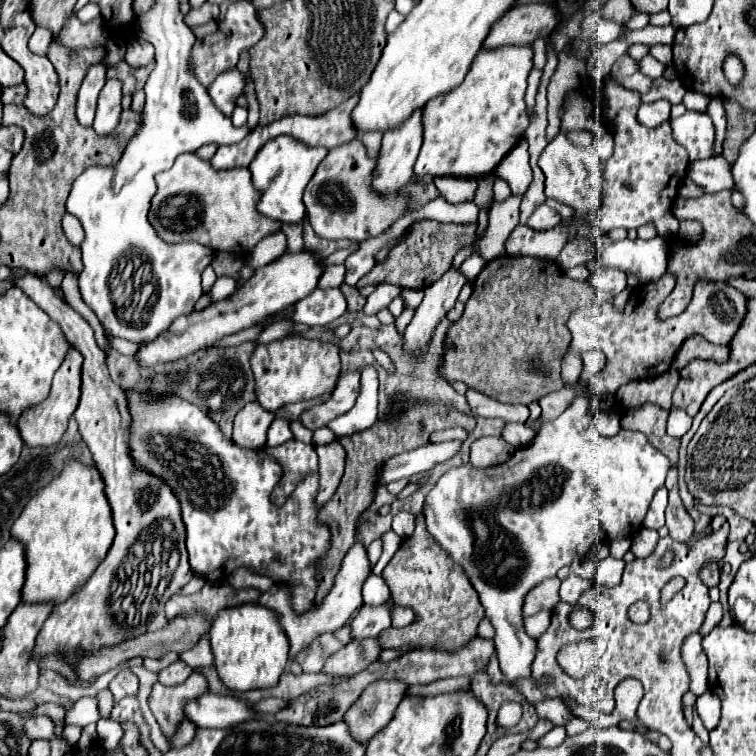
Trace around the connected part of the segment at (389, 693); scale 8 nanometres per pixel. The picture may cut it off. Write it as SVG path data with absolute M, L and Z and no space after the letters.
M376 680L346 712L344 722L350 726L352 736L360 742L368 742L378 734L394 716L396 706L406 694L408 684L400 680Z

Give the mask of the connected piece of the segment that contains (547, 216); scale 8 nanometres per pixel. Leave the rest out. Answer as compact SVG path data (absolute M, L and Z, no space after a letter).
M540 204L532 216L526 220L526 226L532 228L532 230L538 230L538 232L544 232L544 230L550 230L550 228L556 228L560 224L560 214L554 212L552 208L548 208L546 204Z

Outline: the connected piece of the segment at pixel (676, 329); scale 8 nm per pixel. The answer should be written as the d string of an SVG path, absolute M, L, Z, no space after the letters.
M666 272L656 282L636 286L624 308L616 308L612 302L602 302L594 308L594 312L592 306L584 306L572 314L572 318L568 320L568 328L572 332L570 348L576 354L588 350L602 350L608 358L608 364L600 374L600 382L596 382L594 386L596 394L614 394L622 384L628 384L632 380L648 380L664 374L670 368L682 342L694 334L704 336L712 344L728 344L732 340L746 312L748 298L742 292L728 286L726 282L698 280L686 312L662 322L656 318L656 308L674 290L674 284L674 274Z

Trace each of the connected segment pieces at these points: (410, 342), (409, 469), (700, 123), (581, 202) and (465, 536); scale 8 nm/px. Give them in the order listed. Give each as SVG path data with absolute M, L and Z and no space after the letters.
M450 268L440 280L424 288L426 296L416 308L416 314L404 332L408 350L420 350L430 342L434 326L446 316L448 310L454 308L466 282L468 278L460 272L460 268Z
M450 440L440 444L428 442L424 446L418 446L416 450L394 456L394 460L388 460L388 464L384 464L384 472L380 474L380 484L388 484L392 480L410 478L412 474L428 472L434 466L450 460L460 450L460 446L462 446L460 440Z
M686 112L682 120L672 120L670 124L672 138L688 150L692 162L714 154L714 124L708 114Z
M560 132L544 148L544 152L542 152L540 160L538 160L538 166L542 168L542 172L546 176L546 188L544 188L544 192L546 192L548 198L554 198L554 200L570 206L576 212L576 216L584 216L588 212L594 214L600 208L600 204L602 204L602 186L600 186L602 178L594 176L594 174L590 176L590 172L584 166L584 150L578 148L578 146L574 146L566 138L566 134Z
M578 396L572 406L562 414L558 416L556 420L544 424L538 432L538 436L534 438L534 442L526 448L520 448L512 454L512 458L500 466L492 466L492 468L472 468L470 464L466 466L460 466L460 468L452 468L448 470L438 482L436 486L428 492L426 496L426 502L424 502L424 518L426 518L426 526L428 526L428 532L436 538L436 542L450 554L450 558L460 564L470 580L470 584L476 588L478 596L480 596L480 602L482 606L486 608L486 618L492 622L494 630L496 630L496 636L494 636L494 644L496 644L496 652L498 652L498 658L500 658L500 670L504 674L504 684L514 684L522 678L528 678L530 676L530 666L532 666L532 660L534 660L534 654L536 654L536 640L528 638L526 632L524 632L524 626L522 626L522 604L524 604L524 596L534 588L538 586L540 582L544 582L546 578L552 578L556 576L556 572L562 568L562 566L570 566L574 556L577 555L581 548L581 557L586 558L591 546L594 543L600 543L600 541L611 541L618 536L634 536L642 526L644 526L644 516L646 516L646 510L648 510L648 504L652 502L654 494L658 488L664 486L664 480L666 480L666 474L668 474L668 458L660 452L656 452L656 448L652 448L648 444L648 438L642 434L642 432L628 432L628 430L620 430L618 436L614 438L604 438L598 434L596 426L592 424L592 418L588 414L588 396Z

